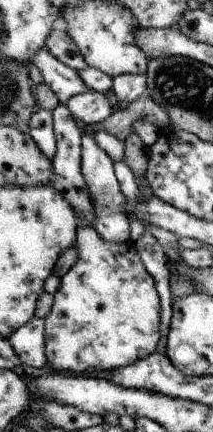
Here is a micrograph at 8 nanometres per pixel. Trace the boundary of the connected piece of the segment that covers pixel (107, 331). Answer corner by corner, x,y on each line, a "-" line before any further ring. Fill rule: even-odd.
75,211
78,218
77,239
74,248
77,261
62,275
61,284
54,293
49,313
43,318
46,322
46,356
48,365
55,371
111,371
126,368
137,360
153,354
159,345
159,293
155,291
153,277
145,271
135,247
131,243
111,243
105,241
84,215

